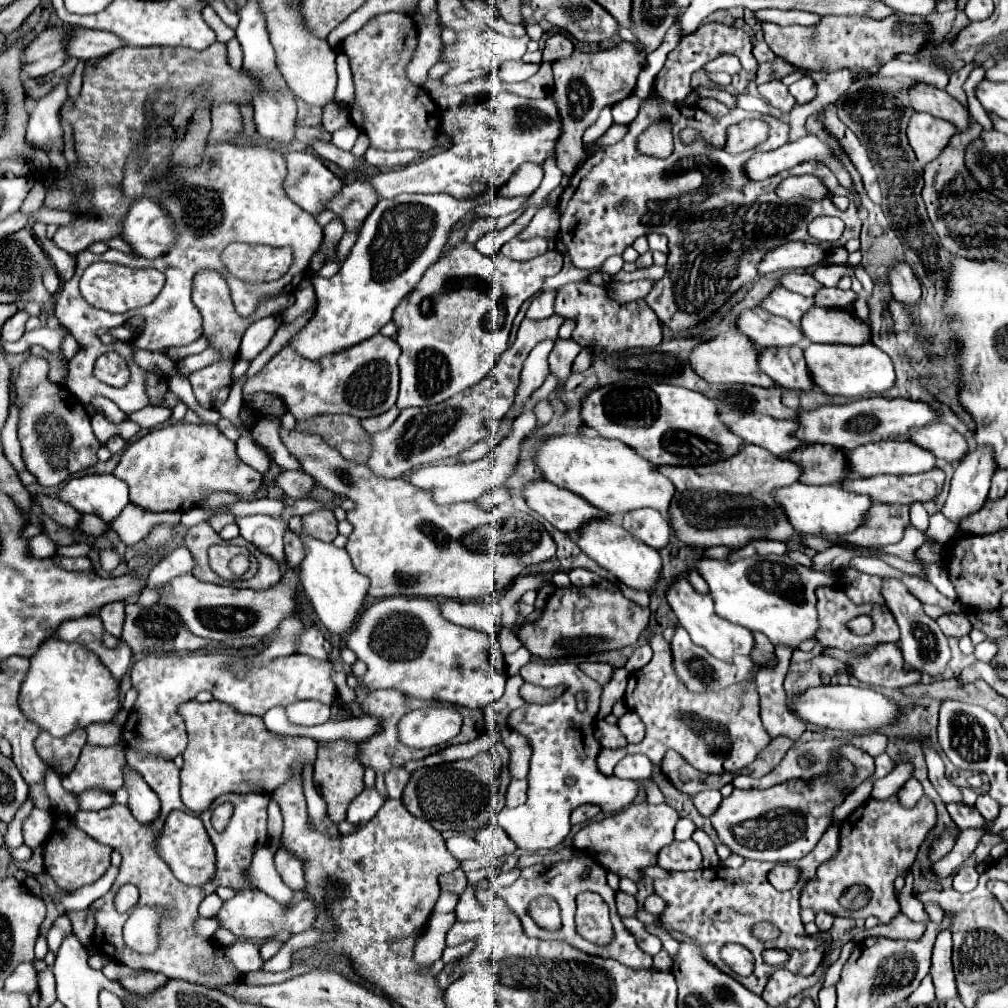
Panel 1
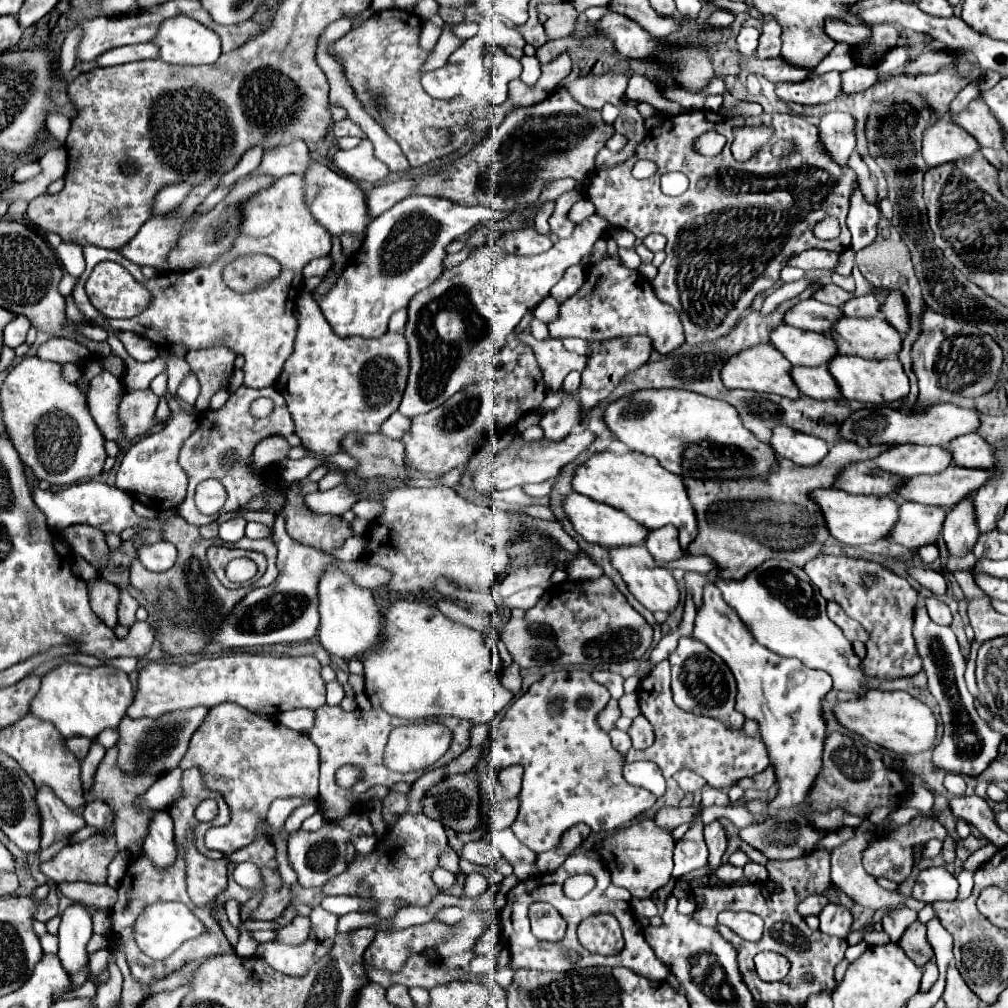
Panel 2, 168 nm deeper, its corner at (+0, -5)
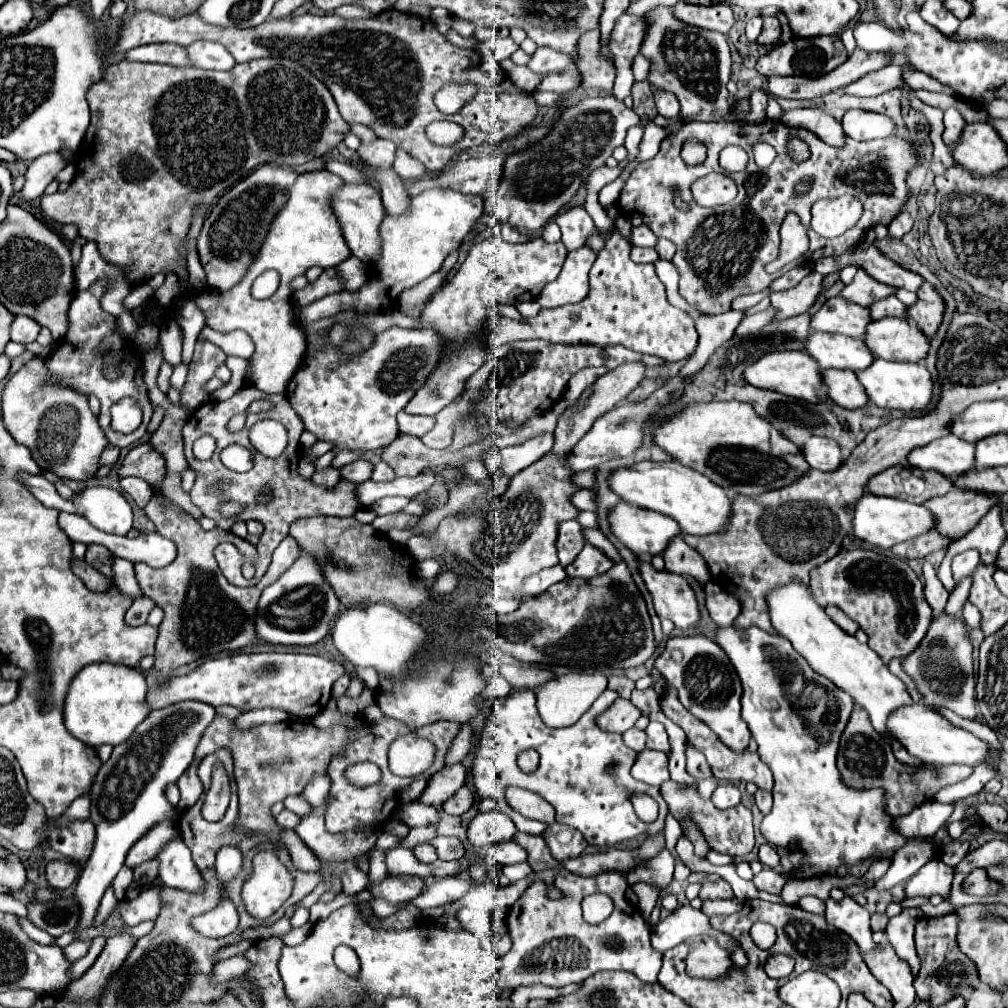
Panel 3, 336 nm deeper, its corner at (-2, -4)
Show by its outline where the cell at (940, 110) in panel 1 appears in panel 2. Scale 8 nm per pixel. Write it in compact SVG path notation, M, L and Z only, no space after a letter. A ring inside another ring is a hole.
M975 99L967 105L963 113L951 115L949 117L967 129L981 147L993 147L993 149L1005 149L1005 133L999 121L991 115L989 107L983 103L983 99Z

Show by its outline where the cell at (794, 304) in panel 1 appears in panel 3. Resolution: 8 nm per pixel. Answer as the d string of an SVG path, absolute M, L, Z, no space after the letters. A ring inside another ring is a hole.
M841 296L829 298L811 320L811 330L829 332L829 334L843 334L851 338L863 338L865 326L871 322L869 310L857 304L845 302Z

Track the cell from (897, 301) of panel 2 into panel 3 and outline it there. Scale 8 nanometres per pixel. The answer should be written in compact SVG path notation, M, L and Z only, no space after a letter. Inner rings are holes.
M925 282L917 290L917 302L909 306L905 318L915 322L921 328L921 332L925 332L925 336L933 336L943 318L943 310L945 310L943 300L935 292L935 288L929 282Z

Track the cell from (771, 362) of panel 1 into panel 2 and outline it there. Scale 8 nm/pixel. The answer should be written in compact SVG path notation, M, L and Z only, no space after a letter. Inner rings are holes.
M825 365L821 367L793 367L791 377L799 385L799 391L803 395L809 395L813 399L821 401L837 401L841 399L839 385L835 383L833 375Z

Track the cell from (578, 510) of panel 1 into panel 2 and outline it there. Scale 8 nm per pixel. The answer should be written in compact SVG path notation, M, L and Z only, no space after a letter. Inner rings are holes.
M573 493L565 499L565 513L571 519L571 523L575 525L575 531L579 535L583 535L587 541L591 543L599 543L605 547L621 547L621 545L641 545L645 543L649 529L641 523L637 523L635 519L631 519L627 513L623 513L621 509L615 509L611 505L605 505L601 501L593 501L591 497Z

